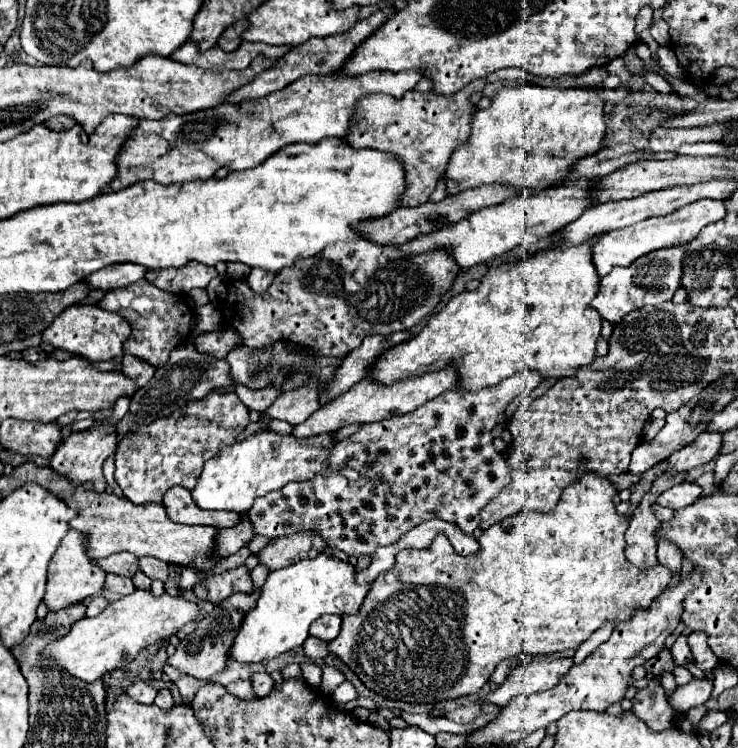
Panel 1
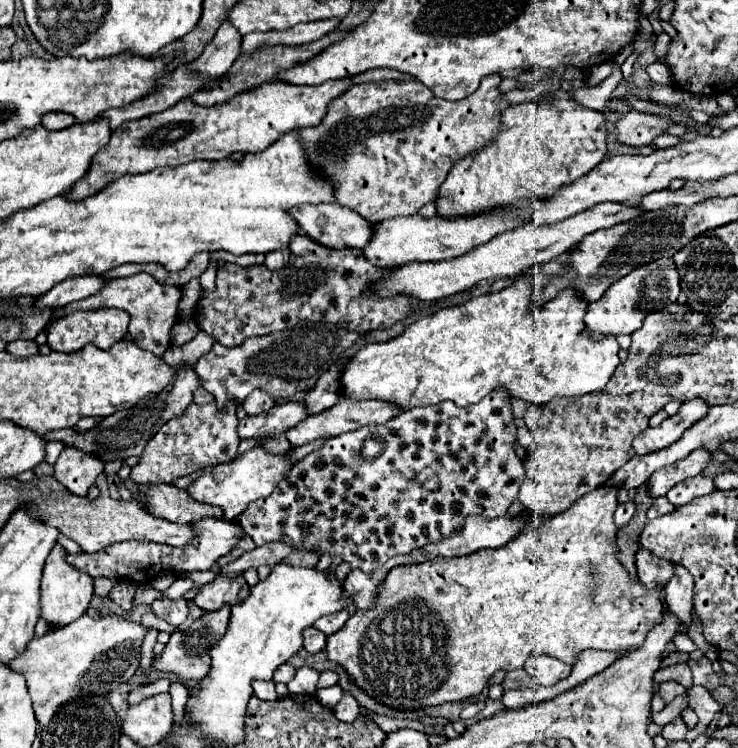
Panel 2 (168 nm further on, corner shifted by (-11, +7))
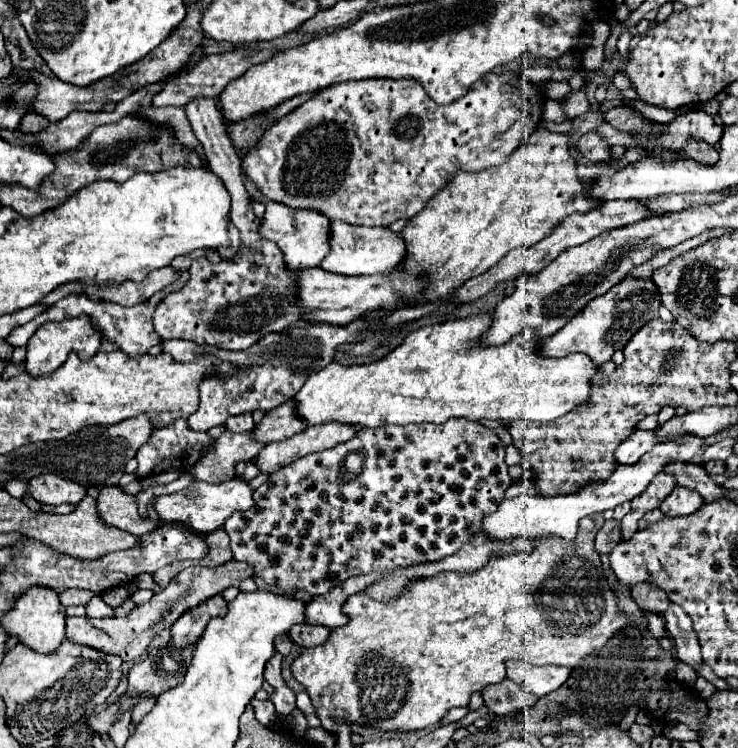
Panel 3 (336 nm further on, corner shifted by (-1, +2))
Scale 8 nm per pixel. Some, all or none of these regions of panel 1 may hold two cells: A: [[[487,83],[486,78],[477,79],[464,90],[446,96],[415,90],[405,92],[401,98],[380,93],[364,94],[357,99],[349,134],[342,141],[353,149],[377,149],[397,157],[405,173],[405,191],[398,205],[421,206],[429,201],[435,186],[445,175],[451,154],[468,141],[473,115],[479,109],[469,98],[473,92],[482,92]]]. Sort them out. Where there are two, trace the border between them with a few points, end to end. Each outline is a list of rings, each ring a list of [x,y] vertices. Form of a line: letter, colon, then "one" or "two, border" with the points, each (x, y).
A: one

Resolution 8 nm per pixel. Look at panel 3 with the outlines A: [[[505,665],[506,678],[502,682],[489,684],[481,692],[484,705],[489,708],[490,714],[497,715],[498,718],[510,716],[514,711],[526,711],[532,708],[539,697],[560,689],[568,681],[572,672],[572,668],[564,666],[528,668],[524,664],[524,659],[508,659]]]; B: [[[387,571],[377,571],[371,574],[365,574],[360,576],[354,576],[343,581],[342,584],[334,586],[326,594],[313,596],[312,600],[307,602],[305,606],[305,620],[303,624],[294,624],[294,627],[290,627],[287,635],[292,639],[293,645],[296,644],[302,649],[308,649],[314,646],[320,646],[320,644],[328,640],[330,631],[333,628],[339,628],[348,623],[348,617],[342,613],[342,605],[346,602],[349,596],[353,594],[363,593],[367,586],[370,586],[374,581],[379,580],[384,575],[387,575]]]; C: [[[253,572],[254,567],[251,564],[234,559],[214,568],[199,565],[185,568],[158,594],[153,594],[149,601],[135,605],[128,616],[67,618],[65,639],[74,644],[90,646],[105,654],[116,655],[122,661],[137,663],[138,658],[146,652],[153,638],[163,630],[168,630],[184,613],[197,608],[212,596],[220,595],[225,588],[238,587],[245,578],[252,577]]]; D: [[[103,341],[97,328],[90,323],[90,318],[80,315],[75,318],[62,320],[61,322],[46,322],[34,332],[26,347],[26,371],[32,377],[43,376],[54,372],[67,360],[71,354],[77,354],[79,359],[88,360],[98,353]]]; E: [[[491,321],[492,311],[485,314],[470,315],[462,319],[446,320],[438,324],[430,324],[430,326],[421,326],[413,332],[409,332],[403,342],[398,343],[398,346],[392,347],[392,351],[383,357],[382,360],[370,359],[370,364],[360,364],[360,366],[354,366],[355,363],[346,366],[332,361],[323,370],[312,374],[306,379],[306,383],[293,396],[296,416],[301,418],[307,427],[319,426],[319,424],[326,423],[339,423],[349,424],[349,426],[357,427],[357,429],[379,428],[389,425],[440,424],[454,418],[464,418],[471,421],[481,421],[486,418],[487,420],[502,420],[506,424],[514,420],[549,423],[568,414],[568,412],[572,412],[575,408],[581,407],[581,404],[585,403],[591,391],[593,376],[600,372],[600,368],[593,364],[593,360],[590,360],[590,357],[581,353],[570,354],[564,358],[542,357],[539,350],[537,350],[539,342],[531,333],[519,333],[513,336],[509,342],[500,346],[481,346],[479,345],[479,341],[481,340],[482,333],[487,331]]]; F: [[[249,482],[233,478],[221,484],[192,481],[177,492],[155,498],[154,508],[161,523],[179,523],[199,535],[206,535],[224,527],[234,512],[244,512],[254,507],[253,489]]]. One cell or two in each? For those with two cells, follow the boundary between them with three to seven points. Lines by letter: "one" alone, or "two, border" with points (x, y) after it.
A: two, border (506, 678), (512, 679), (538, 697)
B: two, border (304, 623), (321, 624), (330, 629)
C: one
D: one
E: one
F: one

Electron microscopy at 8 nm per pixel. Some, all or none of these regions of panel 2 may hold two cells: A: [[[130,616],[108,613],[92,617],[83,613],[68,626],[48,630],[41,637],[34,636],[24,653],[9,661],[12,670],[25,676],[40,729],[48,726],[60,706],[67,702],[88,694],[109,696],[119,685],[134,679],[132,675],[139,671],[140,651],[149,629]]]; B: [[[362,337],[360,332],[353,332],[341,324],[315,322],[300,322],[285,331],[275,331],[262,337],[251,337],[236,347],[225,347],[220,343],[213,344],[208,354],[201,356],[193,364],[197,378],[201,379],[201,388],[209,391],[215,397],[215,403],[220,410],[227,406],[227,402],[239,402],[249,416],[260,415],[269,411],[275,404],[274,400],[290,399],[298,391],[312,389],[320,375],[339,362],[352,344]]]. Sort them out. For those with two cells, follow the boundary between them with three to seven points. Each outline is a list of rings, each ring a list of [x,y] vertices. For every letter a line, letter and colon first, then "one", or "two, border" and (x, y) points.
A: one
B: two, border (273, 400), (264, 390), (255, 388), (240, 403)

